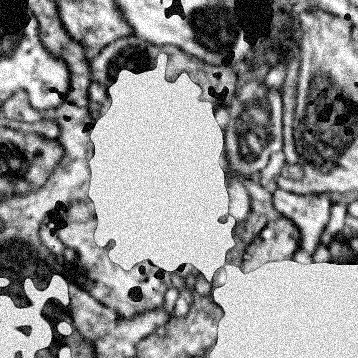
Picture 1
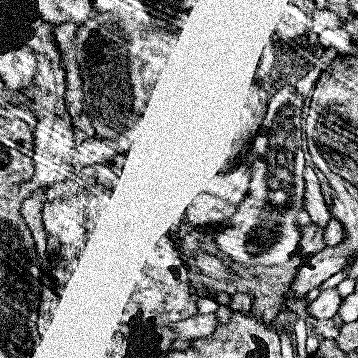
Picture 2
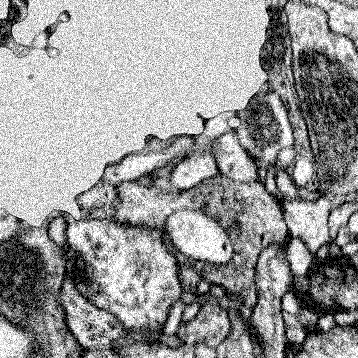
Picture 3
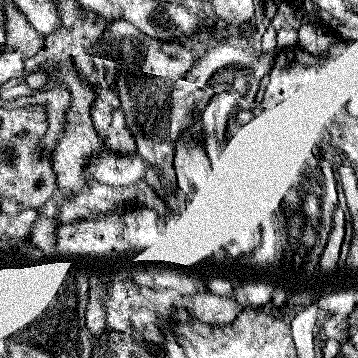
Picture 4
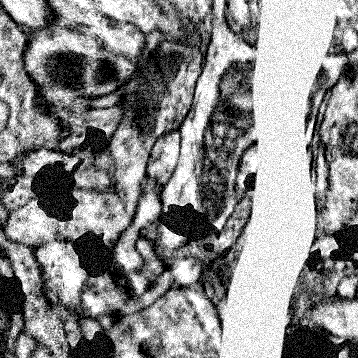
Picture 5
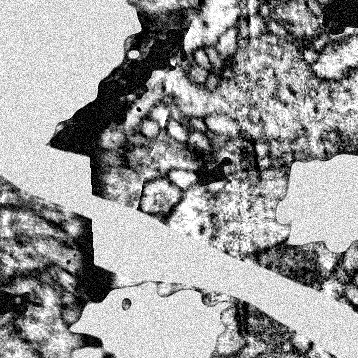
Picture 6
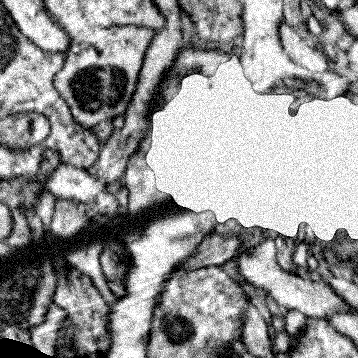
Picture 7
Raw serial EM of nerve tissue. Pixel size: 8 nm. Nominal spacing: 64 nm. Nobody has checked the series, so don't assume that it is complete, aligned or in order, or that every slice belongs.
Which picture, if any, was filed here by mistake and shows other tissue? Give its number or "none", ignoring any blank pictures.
6

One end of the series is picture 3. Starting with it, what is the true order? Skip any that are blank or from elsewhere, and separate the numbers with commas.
3, 1, 2, 4, 5, 7

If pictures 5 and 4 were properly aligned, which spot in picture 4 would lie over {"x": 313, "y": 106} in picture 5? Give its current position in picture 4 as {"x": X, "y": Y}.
{"x": 253, "y": 90}

